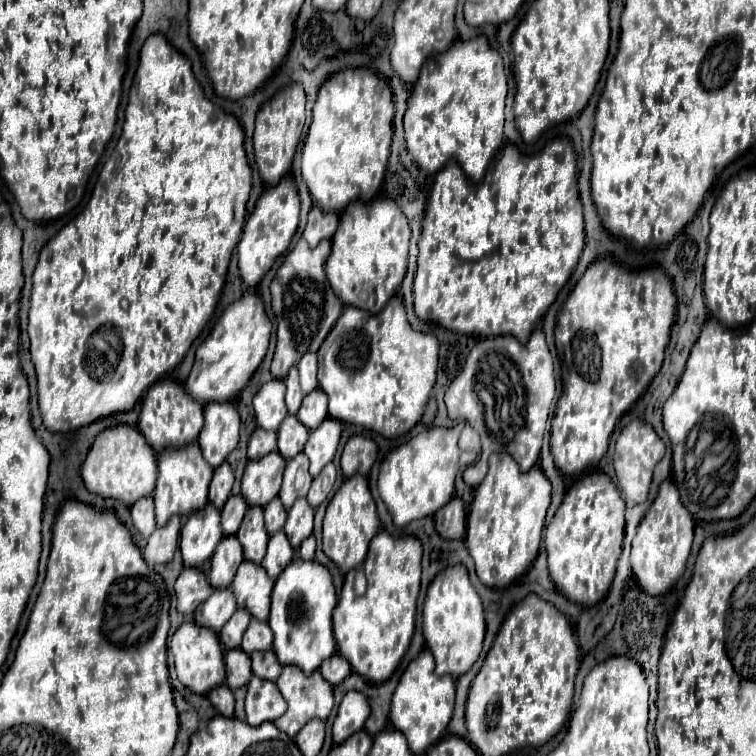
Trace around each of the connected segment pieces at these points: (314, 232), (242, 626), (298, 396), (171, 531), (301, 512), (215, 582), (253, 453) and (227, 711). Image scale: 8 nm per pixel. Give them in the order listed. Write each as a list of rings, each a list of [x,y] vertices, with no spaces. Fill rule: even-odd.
[[[314,206],[310,210],[308,224],[304,228],[302,238],[308,242],[308,246],[318,246],[320,240],[324,240],[324,238],[330,240],[332,238],[332,234],[338,228],[338,222],[340,222],[340,214],[336,214],[336,212],[324,214],[318,206]]]
[[[238,608],[238,610],[234,612],[234,616],[230,618],[230,622],[220,630],[220,634],[218,634],[218,636],[220,636],[220,644],[222,644],[222,648],[224,648],[226,652],[240,646],[242,634],[244,634],[244,630],[248,628],[250,620],[252,620],[250,612],[244,610],[244,608]]]
[[[292,368],[284,382],[286,382],[286,408],[288,408],[288,414],[296,416],[296,412],[302,404],[302,398],[304,398],[304,392],[302,392],[300,380],[298,380],[298,370]]]
[[[172,518],[168,526],[156,528],[144,548],[144,560],[150,566],[170,562],[178,548],[178,536],[180,536],[180,518]]]
[[[300,498],[298,502],[294,502],[292,510],[288,512],[284,532],[296,552],[300,550],[302,540],[312,534],[312,520],[314,520],[314,508],[306,502],[306,498]]]
[[[226,536],[218,544],[214,558],[210,560],[210,584],[212,588],[228,588],[240,562],[242,562],[242,546],[236,536]]]
[[[256,428],[248,440],[248,460],[262,458],[276,450],[276,434]]]
[[[226,684],[210,690],[208,698],[210,698],[210,702],[212,702],[212,706],[216,708],[218,714],[224,714],[226,718],[234,716],[234,694]]]

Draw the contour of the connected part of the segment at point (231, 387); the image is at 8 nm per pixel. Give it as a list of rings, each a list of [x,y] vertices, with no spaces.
[[[246,292],[238,302],[230,304],[208,338],[196,350],[194,368],[186,380],[186,390],[202,404],[214,400],[232,402],[240,390],[250,382],[256,368],[262,364],[270,344],[270,320],[264,312],[262,300],[254,292]]]

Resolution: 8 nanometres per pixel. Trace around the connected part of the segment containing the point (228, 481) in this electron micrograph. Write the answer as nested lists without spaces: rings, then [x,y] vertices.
[[[224,462],[220,468],[214,470],[214,478],[210,482],[210,492],[208,492],[208,500],[222,510],[222,506],[226,504],[230,490],[232,490],[232,482],[234,482],[234,474],[228,462]]]

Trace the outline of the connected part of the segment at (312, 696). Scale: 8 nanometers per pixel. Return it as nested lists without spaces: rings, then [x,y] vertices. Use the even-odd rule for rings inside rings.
[[[284,666],[276,684],[278,684],[282,696],[288,700],[288,710],[286,710],[284,716],[274,720],[274,724],[282,732],[286,732],[290,738],[294,738],[302,730],[302,726],[306,722],[310,722],[312,718],[326,720],[330,716],[332,706],[334,706],[332,686],[328,686],[328,682],[324,682],[324,676],[318,670],[312,676],[304,676],[304,672],[300,672],[296,666]]]

